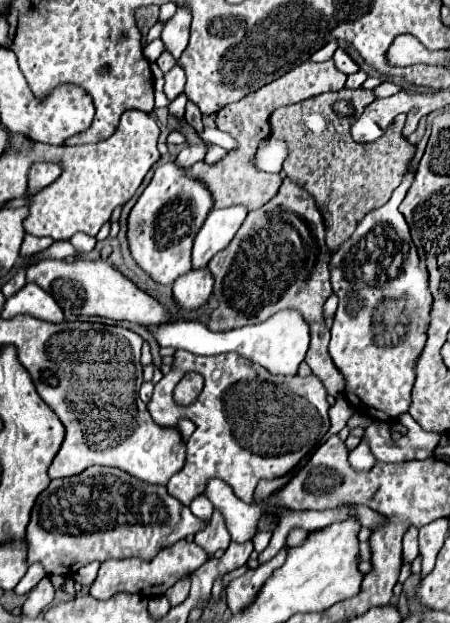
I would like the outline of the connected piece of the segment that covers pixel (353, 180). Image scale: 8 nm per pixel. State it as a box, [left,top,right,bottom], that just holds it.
[270,89,414,253]

